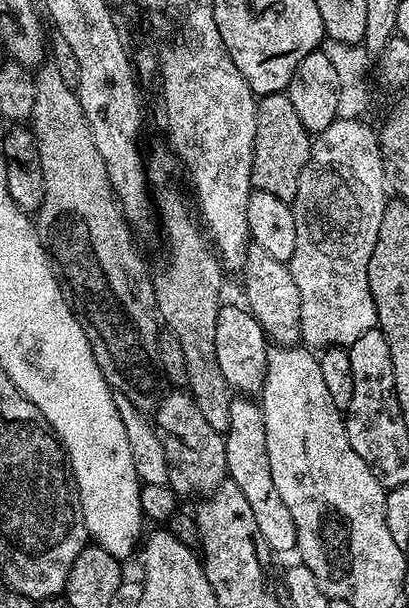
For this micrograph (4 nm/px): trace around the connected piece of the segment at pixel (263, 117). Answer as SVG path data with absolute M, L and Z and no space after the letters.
M286 92L268 93L258 98L255 106L257 115L257 135L253 143L253 163L251 164L251 188L260 189L269 195L277 195L277 199L291 203L297 195L297 179L301 179L301 171L307 160L311 158L313 148L312 134L307 132L305 123L297 119L297 111L287 97Z

